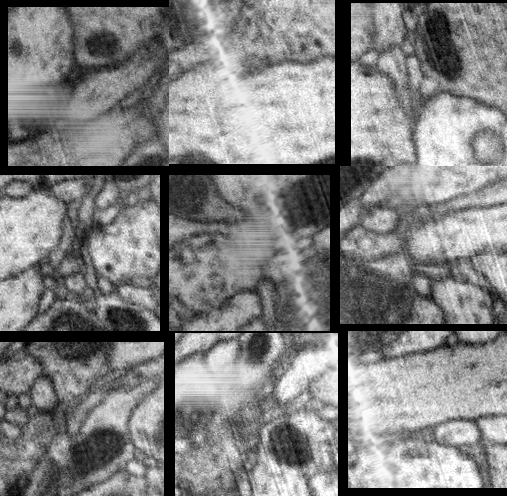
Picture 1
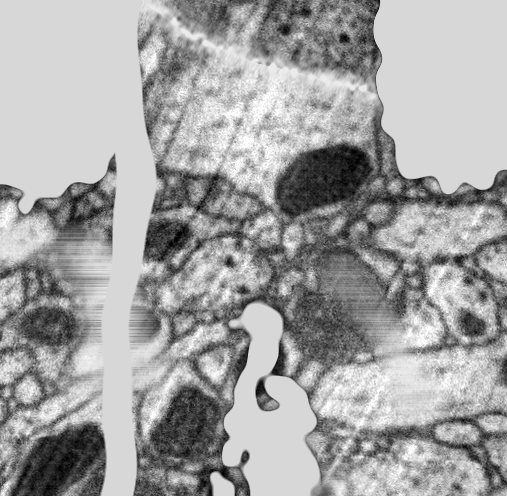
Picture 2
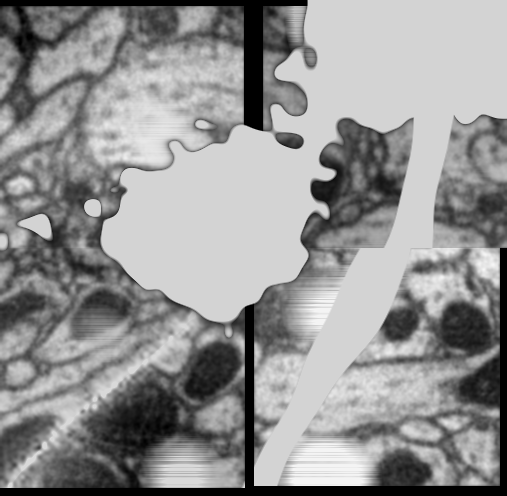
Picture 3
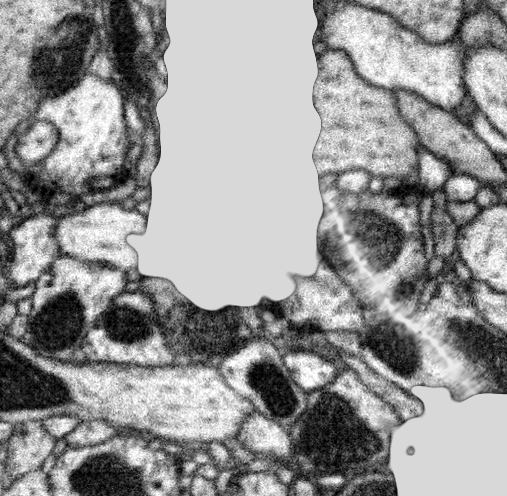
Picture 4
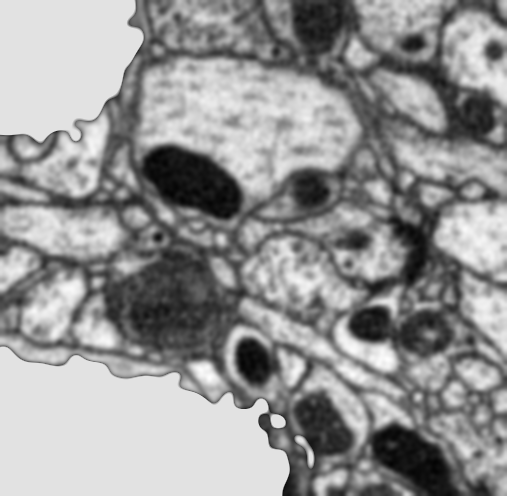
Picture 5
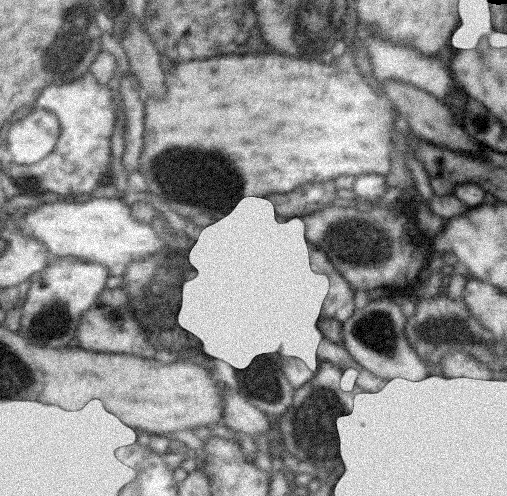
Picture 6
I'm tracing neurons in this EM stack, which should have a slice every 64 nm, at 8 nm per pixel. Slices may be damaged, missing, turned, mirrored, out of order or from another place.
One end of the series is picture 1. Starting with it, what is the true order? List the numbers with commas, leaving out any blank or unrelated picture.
1, 5, 2, 6, 3, 4

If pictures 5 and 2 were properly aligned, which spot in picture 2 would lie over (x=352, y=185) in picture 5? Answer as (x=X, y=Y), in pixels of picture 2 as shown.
(x=171, y=185)

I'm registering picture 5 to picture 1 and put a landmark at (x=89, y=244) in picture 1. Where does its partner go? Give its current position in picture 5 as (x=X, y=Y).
(x=404, y=244)

